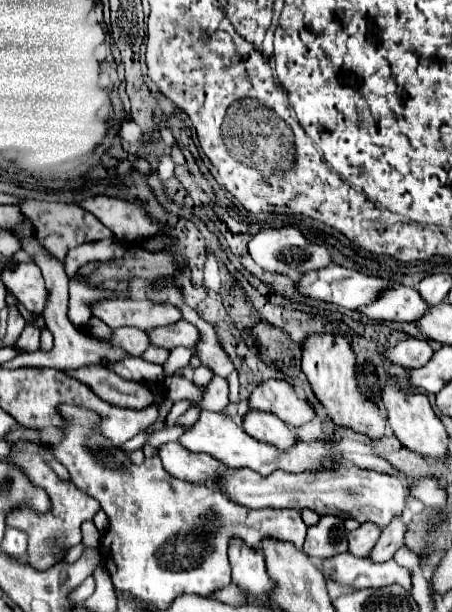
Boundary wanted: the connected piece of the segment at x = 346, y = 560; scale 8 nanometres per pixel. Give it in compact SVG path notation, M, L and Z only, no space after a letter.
M341 553L323 563L325 575L333 577L339 585L353 585L357 589L365 587L385 587L391 583L403 585L407 591L413 589L411 571L397 565L393 559L379 565L369 557L351 557L351 553Z

